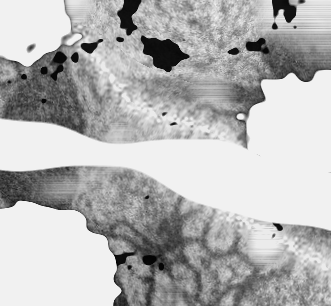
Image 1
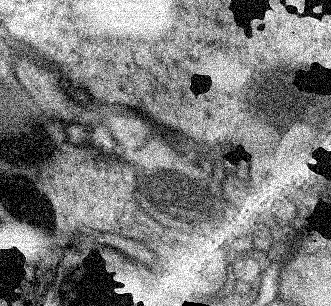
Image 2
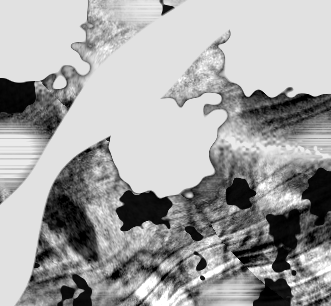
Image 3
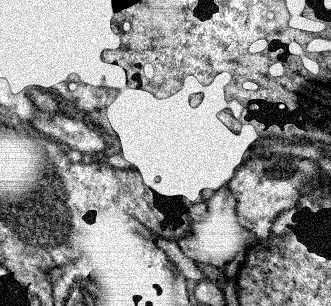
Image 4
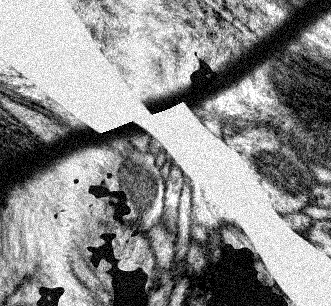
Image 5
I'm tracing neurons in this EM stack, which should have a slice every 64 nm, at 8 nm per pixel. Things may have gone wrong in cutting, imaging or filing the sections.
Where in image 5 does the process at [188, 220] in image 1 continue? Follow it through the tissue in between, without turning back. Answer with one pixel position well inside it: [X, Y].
[164, 245]

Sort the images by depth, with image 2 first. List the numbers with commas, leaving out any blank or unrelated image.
2, 3, 5, 4, 1

